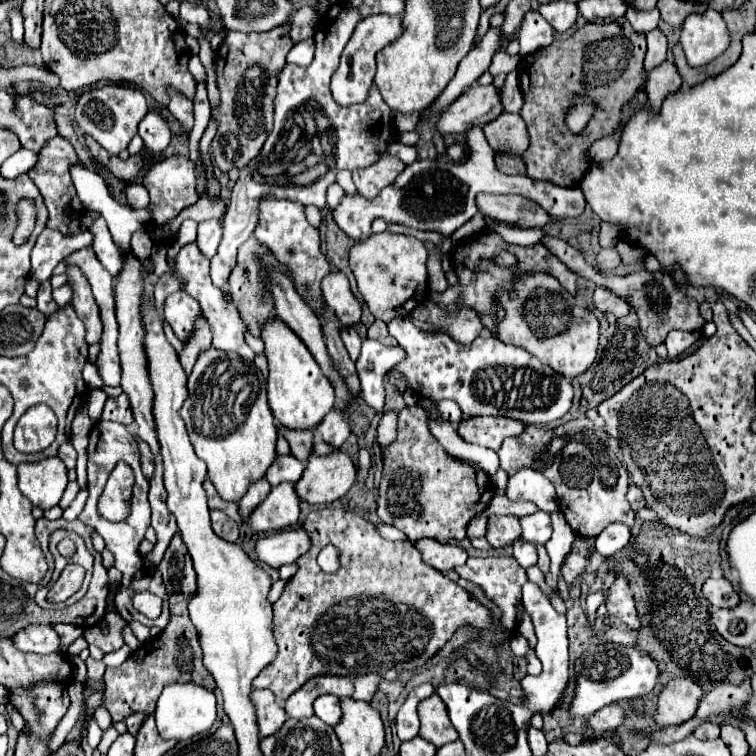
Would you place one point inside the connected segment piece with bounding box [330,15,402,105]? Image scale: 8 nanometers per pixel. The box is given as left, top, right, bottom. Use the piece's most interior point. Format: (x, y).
(350, 84)

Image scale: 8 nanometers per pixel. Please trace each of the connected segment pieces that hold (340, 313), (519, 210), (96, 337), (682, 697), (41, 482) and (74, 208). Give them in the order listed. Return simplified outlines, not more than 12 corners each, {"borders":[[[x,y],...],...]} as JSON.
{"borders":[[[344,273],[322,279],[322,297],[344,327],[360,321],[362,307]],[[516,195],[476,197],[488,221],[540,229],[552,221],[540,205]],[[68,267],[72,305],[86,327],[86,343],[98,343],[102,321],[92,289],[78,267]],[[672,679],[658,695],[658,727],[680,725],[696,715],[702,689]],[[58,457],[18,465],[18,489],[34,507],[58,505],[68,469]],[[62,135],[46,141],[28,175],[50,213],[46,227],[70,235],[82,213],[70,167],[82,165]]]}

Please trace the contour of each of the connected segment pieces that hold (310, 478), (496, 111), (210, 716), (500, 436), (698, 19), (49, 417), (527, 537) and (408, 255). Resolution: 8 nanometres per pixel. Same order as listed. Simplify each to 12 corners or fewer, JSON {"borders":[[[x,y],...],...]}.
{"borders":[[[344,451],[312,455],[294,489],[308,505],[344,497],[356,469]],[[472,85],[442,113],[438,131],[460,135],[504,113],[500,89]],[[196,683],[164,687],[156,725],[164,739],[210,731],[216,697]],[[508,417],[460,421],[468,443],[498,451],[526,425]],[[692,13],[680,43],[688,65],[722,55],[730,35],[722,13]],[[30,407],[16,425],[14,447],[44,451],[54,441],[56,415]],[[544,511],[522,517],[522,539],[544,545],[552,521]],[[388,231],[350,249],[376,319],[428,299],[422,241]]]}

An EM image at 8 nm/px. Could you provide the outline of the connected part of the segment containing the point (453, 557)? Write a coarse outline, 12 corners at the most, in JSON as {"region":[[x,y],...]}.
{"region":[[416,543],[424,563],[440,571],[464,565],[468,553],[456,543]]}

